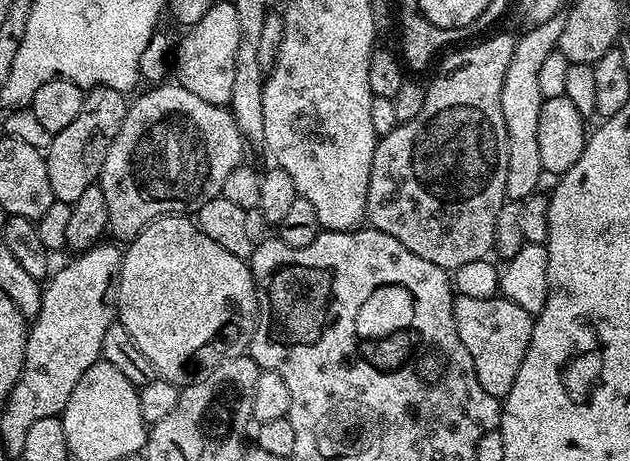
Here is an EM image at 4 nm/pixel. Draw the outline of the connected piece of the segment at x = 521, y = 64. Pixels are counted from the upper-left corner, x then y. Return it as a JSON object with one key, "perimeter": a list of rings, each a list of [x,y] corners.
{"perimeter":[[[565,17],[553,18],[527,29],[527,34],[514,43],[512,60],[504,76],[504,88],[500,92],[500,112],[504,112],[504,128],[508,132],[506,197],[510,200],[529,199],[537,191],[534,189],[541,184],[542,178],[544,179],[536,136],[536,128],[540,125],[540,108],[544,101],[540,92],[540,68],[547,56],[557,47],[565,23]]]}

